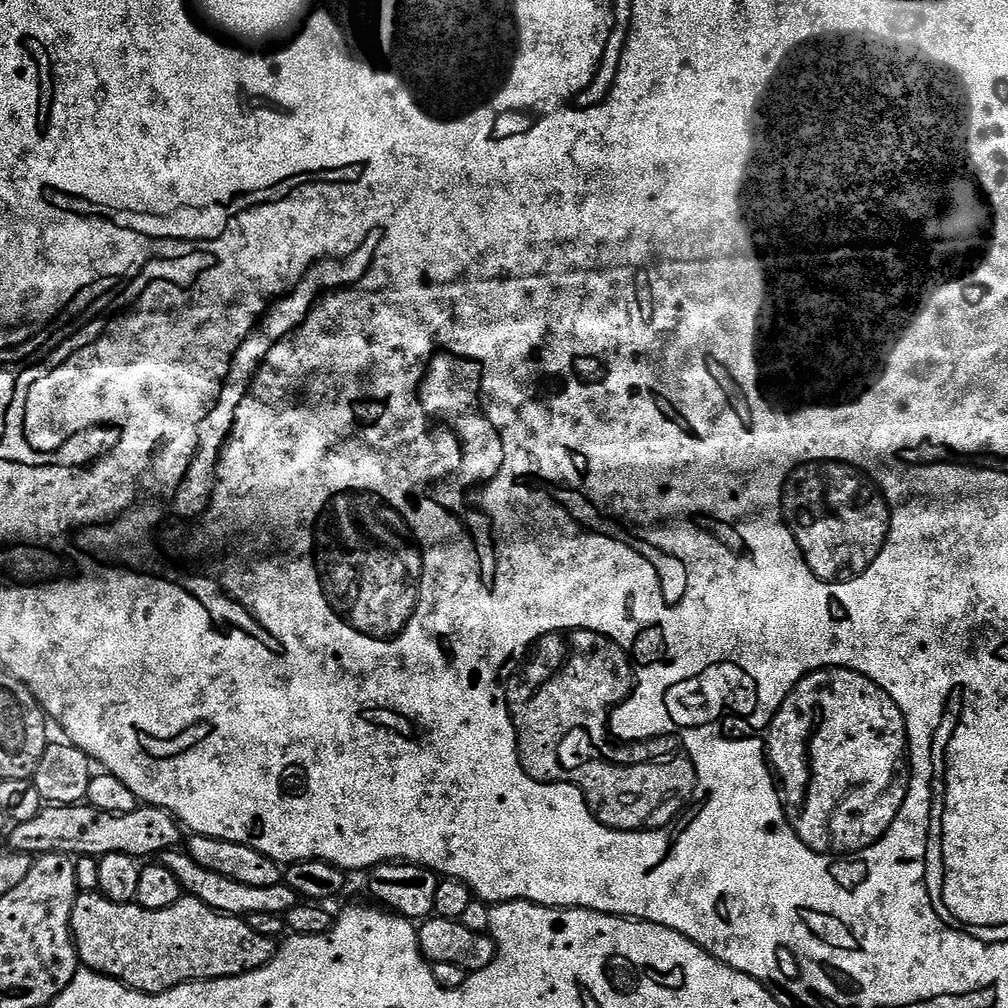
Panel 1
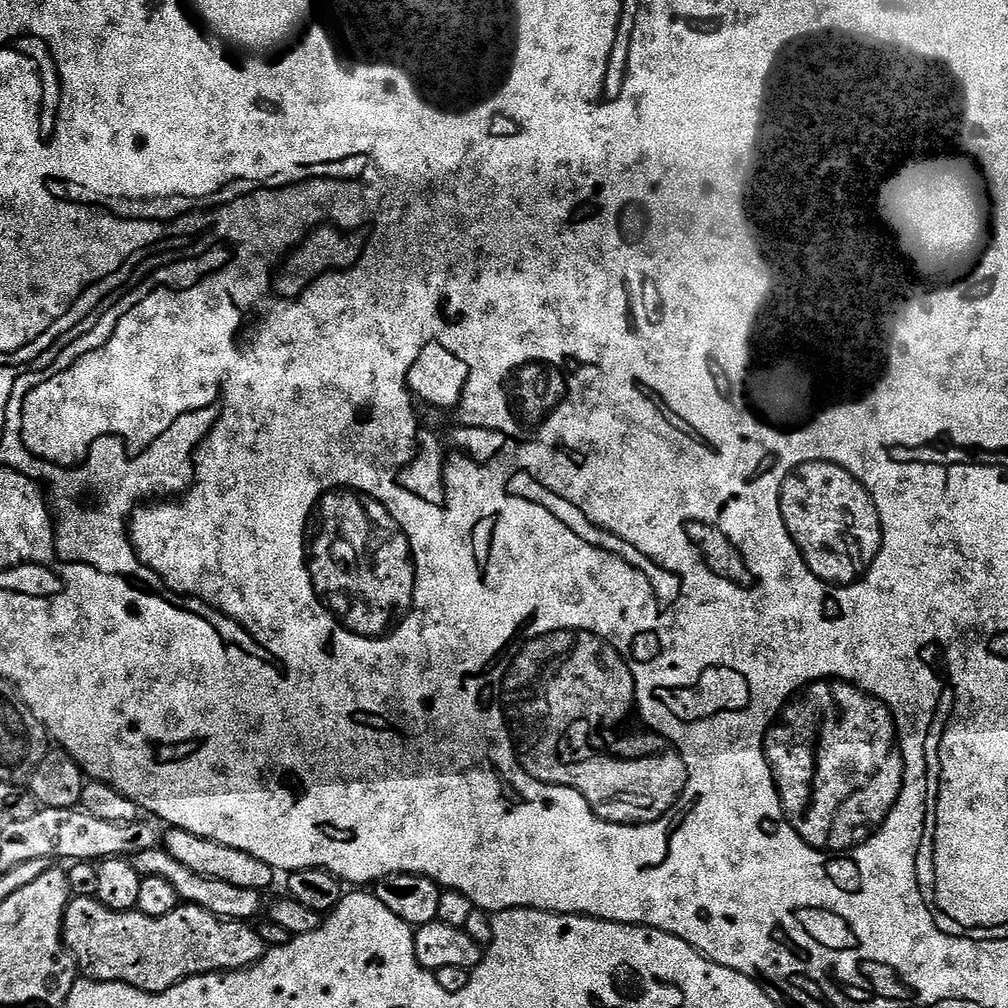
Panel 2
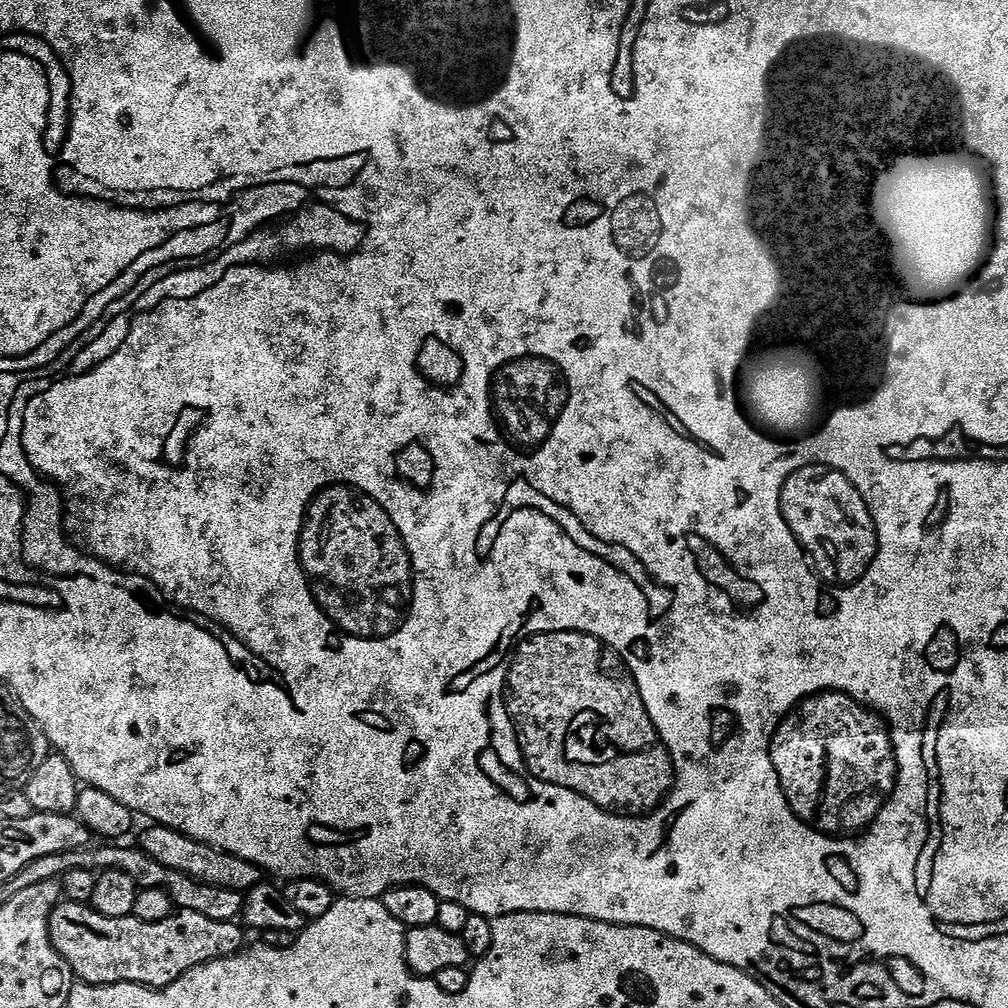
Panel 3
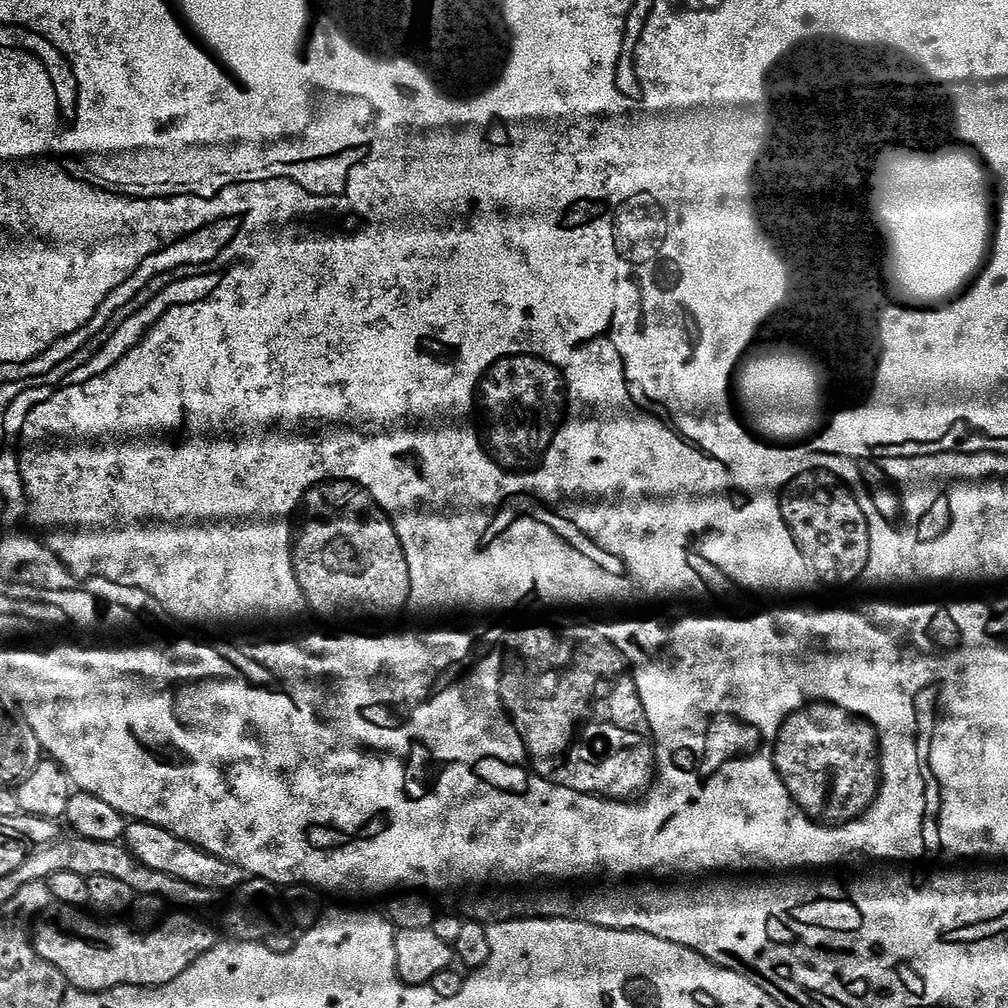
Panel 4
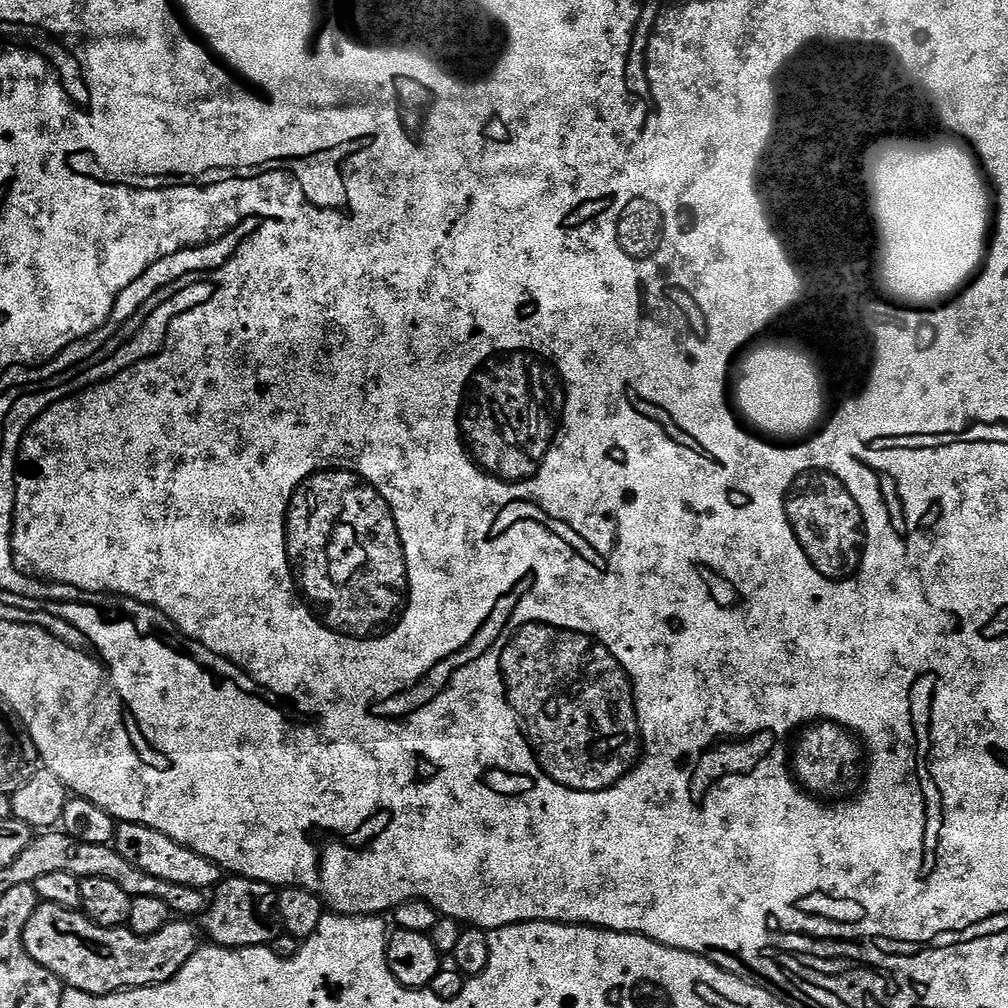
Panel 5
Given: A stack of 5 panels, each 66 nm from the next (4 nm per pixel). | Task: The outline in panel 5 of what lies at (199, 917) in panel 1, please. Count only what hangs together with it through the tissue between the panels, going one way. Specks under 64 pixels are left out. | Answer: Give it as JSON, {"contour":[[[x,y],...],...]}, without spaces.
{"contour":[[[41,903],[40,907],[30,914],[24,927],[24,945],[38,962],[38,966],[46,966],[50,974],[60,979],[61,984],[69,988],[77,988],[95,996],[105,996],[111,992],[123,992],[129,988],[148,988],[151,984],[161,984],[178,974],[186,962],[201,947],[202,936],[191,919],[176,918],[169,922],[158,934],[139,936],[127,928],[103,928],[84,915],[83,911]]]}

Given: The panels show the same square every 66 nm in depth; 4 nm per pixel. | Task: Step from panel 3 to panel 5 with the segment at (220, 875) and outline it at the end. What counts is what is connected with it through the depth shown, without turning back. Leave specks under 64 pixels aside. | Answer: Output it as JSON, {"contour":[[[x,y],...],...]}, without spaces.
{"contour":[[[117,823],[114,847],[118,854],[122,854],[122,858],[126,858],[126,862],[130,862],[130,866],[138,866],[138,870],[150,874],[150,878],[162,878],[162,882],[212,890],[222,880],[220,865],[213,864],[210,858],[202,858],[202,854],[194,854],[194,850],[174,842],[174,838],[166,838],[166,834],[158,834],[158,830],[150,830],[146,826]]]}

